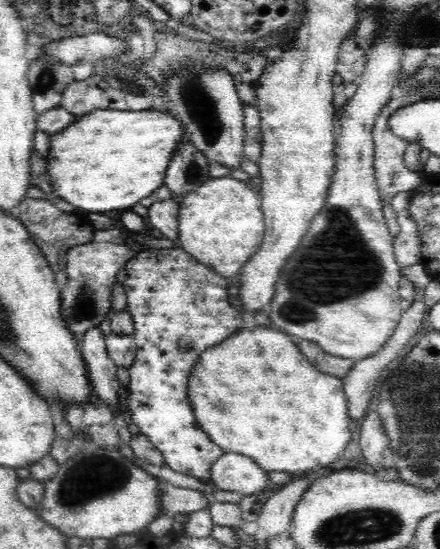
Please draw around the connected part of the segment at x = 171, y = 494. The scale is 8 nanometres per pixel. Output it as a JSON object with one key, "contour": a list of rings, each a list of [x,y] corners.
{"contour":[[[166,482],[163,508],[168,517],[173,517],[176,513],[194,513],[207,507],[209,502],[212,501],[199,490],[175,487]]]}

